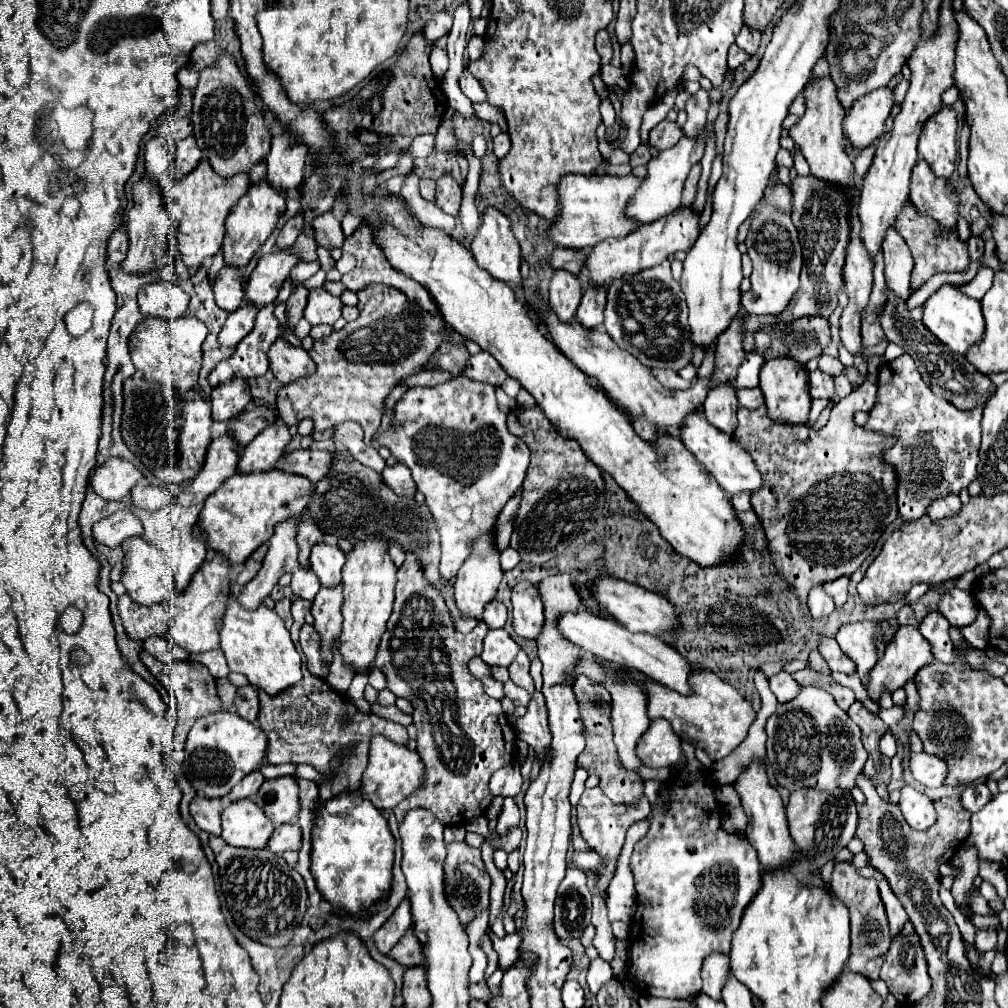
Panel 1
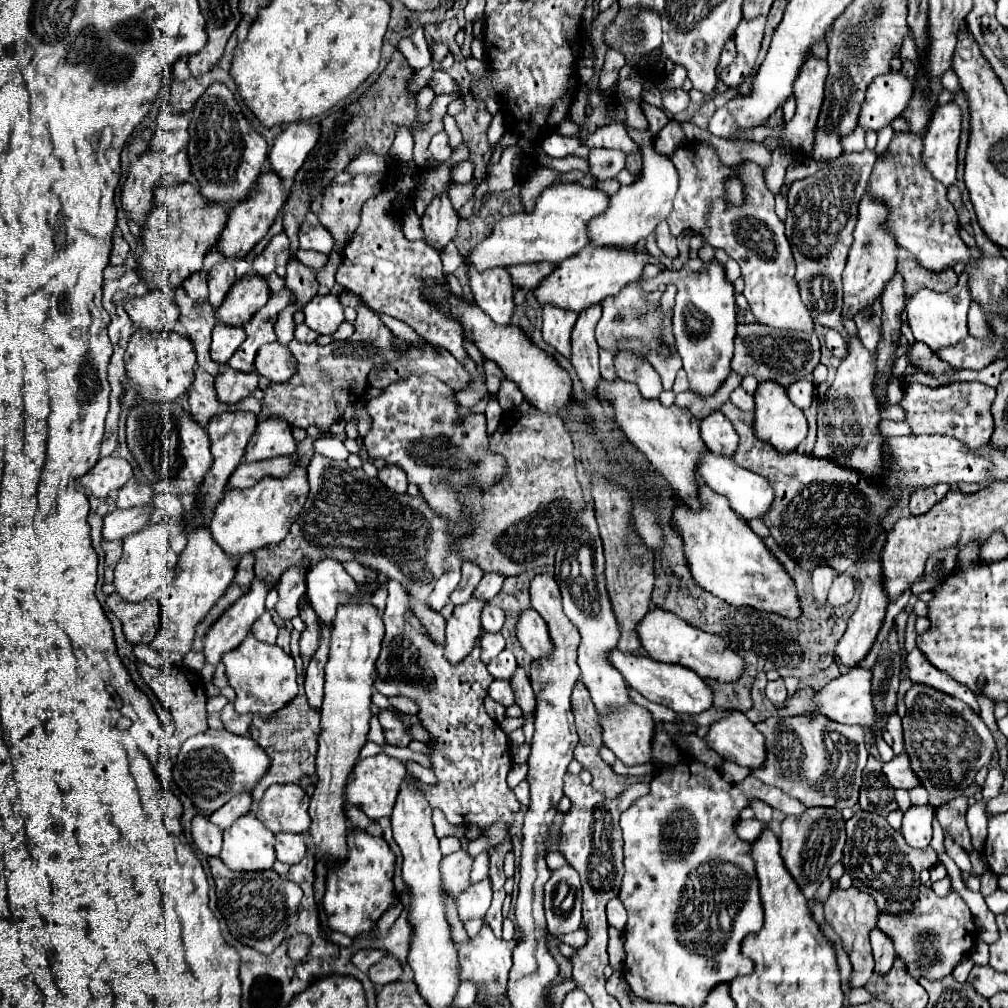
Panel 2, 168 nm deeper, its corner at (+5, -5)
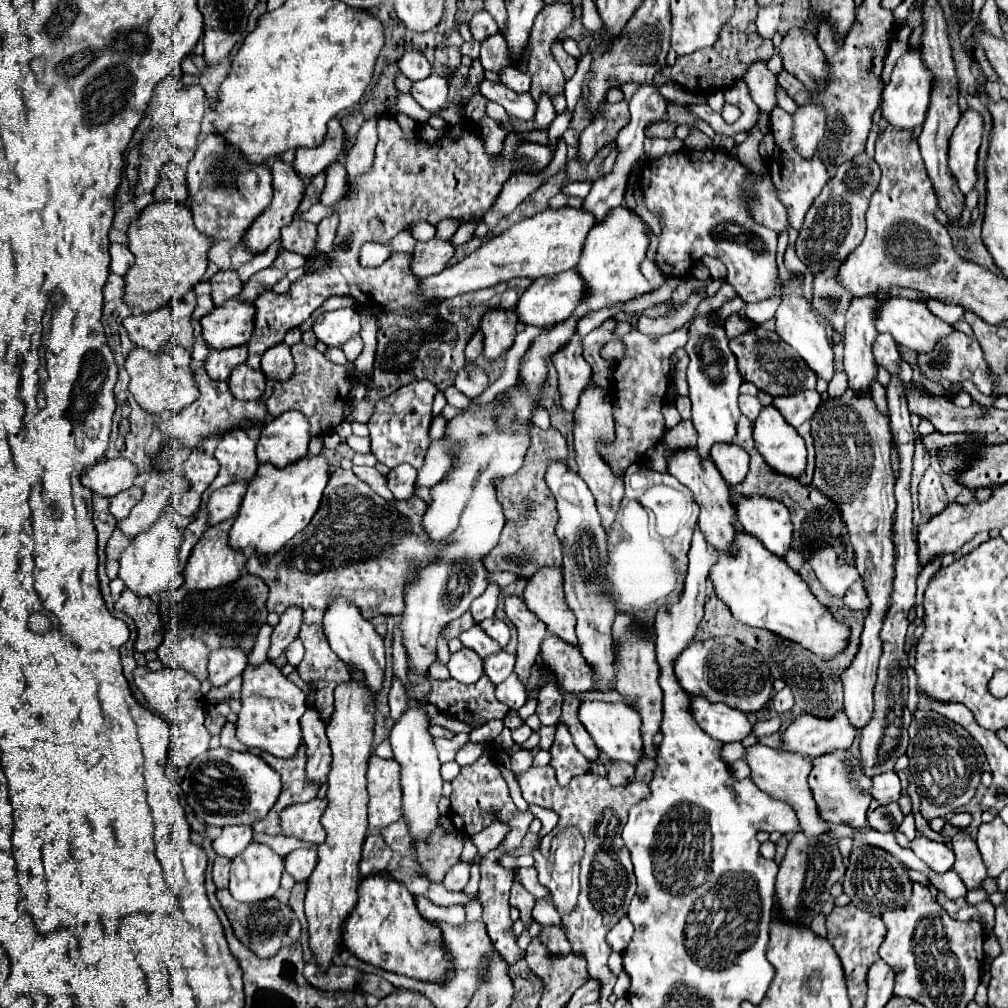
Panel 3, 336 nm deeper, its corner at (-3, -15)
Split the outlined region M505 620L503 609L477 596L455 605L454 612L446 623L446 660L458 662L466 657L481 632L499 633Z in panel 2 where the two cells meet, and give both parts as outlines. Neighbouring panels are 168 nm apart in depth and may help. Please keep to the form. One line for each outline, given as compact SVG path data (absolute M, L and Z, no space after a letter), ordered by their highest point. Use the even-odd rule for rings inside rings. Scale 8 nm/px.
M473 596L468 602L454 606L454 612L446 623L445 656L450 662L458 662L470 653L476 638L483 632L481 611L487 602Z
M487 602L481 611L481 626L488 633L499 633L505 625L506 616L504 610L494 603Z

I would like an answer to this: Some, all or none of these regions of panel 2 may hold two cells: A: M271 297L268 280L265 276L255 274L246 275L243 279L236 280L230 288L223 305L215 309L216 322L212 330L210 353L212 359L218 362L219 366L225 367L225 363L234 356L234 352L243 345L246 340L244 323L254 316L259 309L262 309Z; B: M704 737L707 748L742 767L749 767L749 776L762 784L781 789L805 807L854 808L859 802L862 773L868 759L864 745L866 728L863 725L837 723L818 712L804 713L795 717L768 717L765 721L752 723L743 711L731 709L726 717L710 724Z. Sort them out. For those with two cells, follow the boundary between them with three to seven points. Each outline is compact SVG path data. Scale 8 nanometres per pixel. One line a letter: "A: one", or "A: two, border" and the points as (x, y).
A: two, border (216, 319), (218, 318), (226, 324), (242, 326)
B: two, border (756, 725), (764, 740), (764, 757), (760, 765), (749, 768)

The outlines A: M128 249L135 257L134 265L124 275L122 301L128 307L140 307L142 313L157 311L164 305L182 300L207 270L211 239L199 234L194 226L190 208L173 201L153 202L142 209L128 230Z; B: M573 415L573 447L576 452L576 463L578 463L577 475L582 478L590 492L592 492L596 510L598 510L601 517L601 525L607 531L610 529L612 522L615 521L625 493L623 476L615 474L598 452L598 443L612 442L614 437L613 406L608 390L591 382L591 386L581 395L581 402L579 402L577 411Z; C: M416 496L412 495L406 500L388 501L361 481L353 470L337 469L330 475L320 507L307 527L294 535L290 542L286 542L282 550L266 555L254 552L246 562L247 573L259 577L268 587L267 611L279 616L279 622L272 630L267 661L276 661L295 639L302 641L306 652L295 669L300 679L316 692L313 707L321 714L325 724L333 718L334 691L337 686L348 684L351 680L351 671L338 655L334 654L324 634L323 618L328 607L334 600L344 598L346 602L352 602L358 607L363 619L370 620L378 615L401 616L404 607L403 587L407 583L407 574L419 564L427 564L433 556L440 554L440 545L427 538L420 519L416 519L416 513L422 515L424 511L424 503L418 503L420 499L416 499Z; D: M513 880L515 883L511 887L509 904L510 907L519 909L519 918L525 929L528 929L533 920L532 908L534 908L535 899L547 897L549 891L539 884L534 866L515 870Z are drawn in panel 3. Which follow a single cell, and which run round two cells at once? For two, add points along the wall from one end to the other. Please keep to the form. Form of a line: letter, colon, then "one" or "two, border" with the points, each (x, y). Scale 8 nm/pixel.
A: one
B: one
C: two, border (279, 616), (290, 606), (295, 606), (300, 611), (301, 623), (297, 632), (298, 637)
D: two, border (515, 882), (519, 882), (535, 898)

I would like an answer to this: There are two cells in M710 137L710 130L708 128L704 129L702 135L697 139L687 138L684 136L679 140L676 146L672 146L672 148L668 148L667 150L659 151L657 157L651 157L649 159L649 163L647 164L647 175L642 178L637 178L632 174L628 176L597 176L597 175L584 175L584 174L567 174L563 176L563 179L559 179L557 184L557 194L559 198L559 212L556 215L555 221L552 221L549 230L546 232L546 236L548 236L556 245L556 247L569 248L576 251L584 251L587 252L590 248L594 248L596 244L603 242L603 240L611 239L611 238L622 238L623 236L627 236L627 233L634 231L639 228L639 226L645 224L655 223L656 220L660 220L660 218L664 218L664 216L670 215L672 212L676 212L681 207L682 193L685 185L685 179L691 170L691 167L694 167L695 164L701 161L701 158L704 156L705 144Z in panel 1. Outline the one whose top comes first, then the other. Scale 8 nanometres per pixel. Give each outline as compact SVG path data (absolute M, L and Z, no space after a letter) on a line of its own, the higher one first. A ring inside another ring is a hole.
M705 128L699 138L693 139L684 136L676 146L659 151L657 157L651 157L647 164L647 175L643 178L643 183L637 188L637 192L629 200L624 210L627 217L645 225L655 223L656 220L676 212L681 207L685 179L687 179L691 167L694 167L703 158L705 144L709 137L710 130Z
M584 174L563 176L563 179L559 179L557 184L559 212L547 230L546 236L556 247L584 252L594 248L603 240L627 236L627 233L642 226L641 223L627 217L624 212L641 183L643 183L643 179L632 174L622 177Z

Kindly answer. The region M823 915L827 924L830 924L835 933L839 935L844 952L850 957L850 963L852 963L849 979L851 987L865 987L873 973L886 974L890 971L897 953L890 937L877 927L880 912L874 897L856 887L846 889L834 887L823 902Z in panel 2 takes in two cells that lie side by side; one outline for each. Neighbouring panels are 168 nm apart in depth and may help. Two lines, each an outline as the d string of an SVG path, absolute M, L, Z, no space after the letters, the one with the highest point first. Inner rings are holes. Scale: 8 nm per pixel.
M834 887L828 894L828 898L823 902L823 915L827 924L830 924L835 933L839 935L844 952L850 957L850 963L852 963L850 986L853 988L865 987L872 974L875 973L875 959L869 931L877 926L878 916L880 916L876 900L856 887L846 889Z
M877 926L871 928L869 936L875 959L875 972L886 974L890 971L897 957L894 943L890 940L890 937Z

